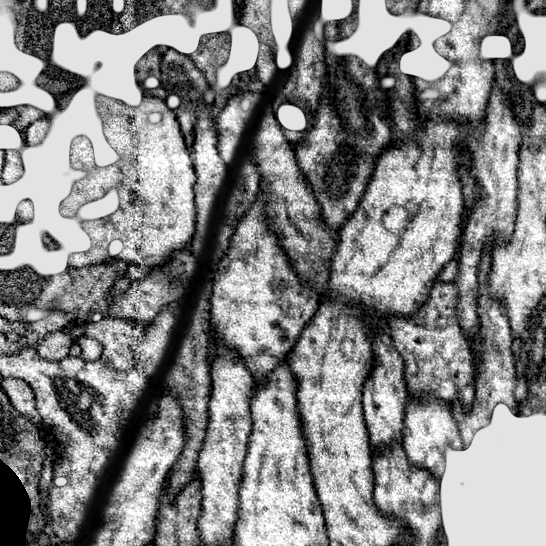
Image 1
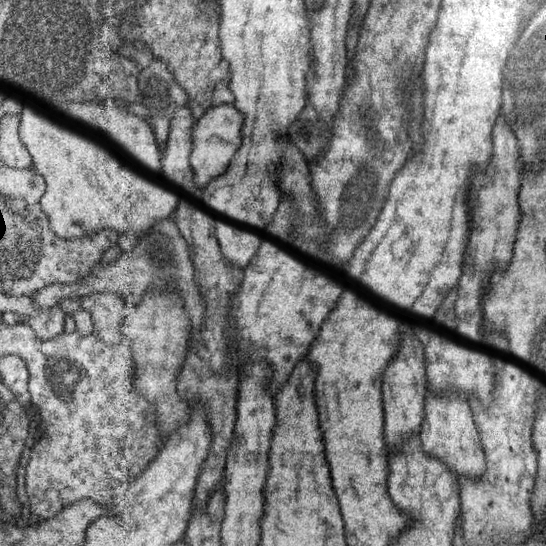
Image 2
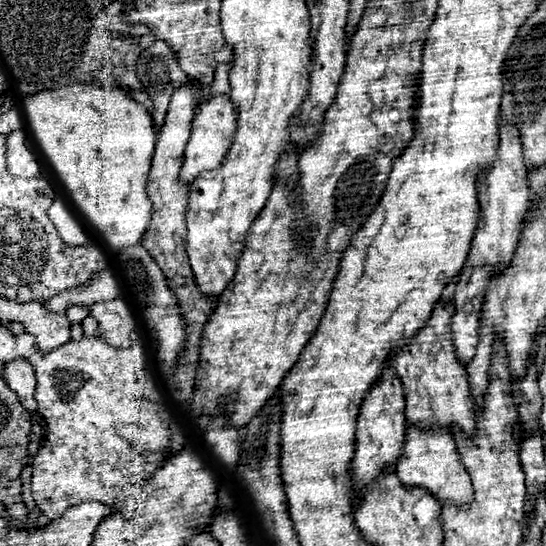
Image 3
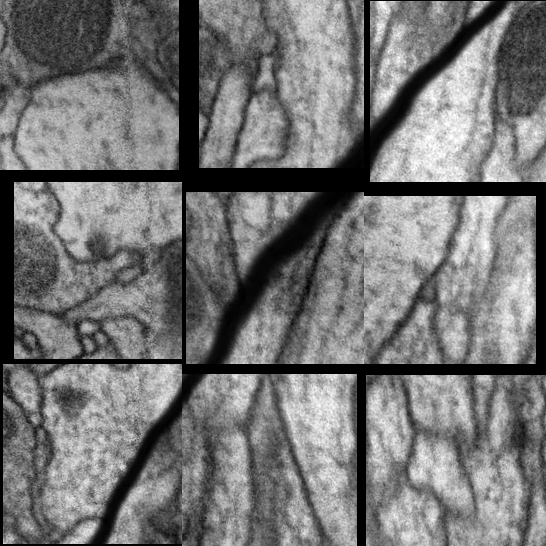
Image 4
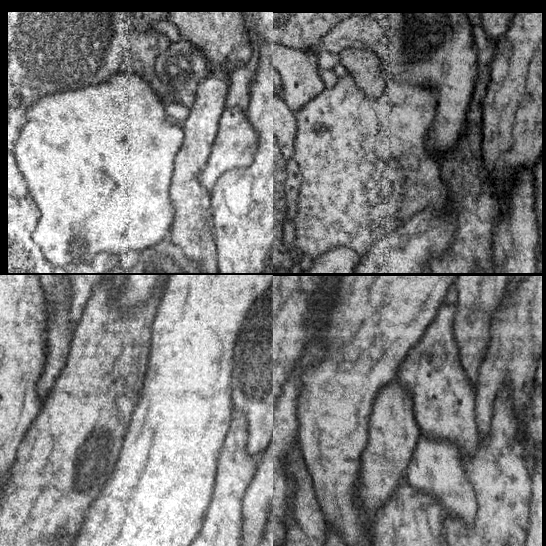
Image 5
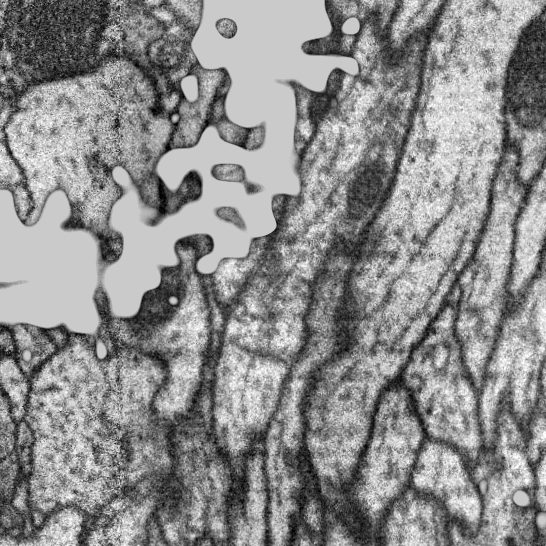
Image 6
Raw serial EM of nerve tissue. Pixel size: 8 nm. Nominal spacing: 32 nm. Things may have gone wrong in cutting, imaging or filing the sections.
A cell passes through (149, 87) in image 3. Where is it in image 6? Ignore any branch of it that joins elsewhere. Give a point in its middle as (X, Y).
(175, 53)

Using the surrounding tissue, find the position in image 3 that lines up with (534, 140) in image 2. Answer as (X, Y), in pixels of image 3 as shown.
(537, 128)

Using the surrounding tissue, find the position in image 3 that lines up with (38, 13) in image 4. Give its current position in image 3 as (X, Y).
(19, 29)

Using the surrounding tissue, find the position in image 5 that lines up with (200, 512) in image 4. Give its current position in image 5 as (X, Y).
(485, 248)

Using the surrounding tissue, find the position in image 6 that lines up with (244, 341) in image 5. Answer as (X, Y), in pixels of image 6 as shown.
(518, 66)

